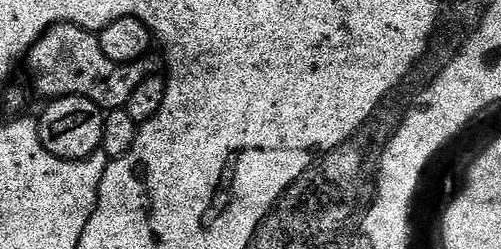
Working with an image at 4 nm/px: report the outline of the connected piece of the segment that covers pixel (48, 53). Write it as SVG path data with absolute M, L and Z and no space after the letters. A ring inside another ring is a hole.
M53 24L26 53L28 76L32 79L37 94L45 96L45 101L58 100L61 96L84 96L88 100L93 100L101 110L123 110L126 102L130 102L130 94L134 94L134 89L141 82L146 82L146 78L157 75L158 68L154 57L155 55L149 54L125 64L110 62L106 54L102 54L99 35L87 32L85 28L80 28L76 24Z

